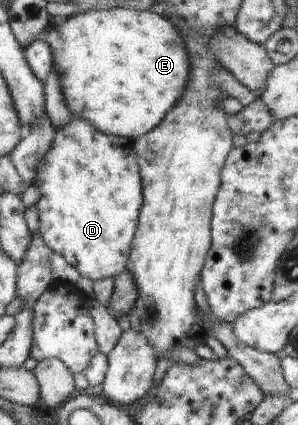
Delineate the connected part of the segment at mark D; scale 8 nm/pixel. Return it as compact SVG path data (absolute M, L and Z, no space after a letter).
M72 113L72 120L64 128L56 130L51 147L42 157L42 160L39 160L38 167L35 170L33 185L36 186L40 193L40 198L36 205L40 223L38 234L53 253L63 256L67 263L78 271L81 277L86 277L91 281L105 279L106 277L115 278L125 271L129 262L131 242L138 226L141 206L143 206L142 179L140 178L139 164L135 160L133 144L129 144L129 141L125 141L121 137L97 131L87 120Z

